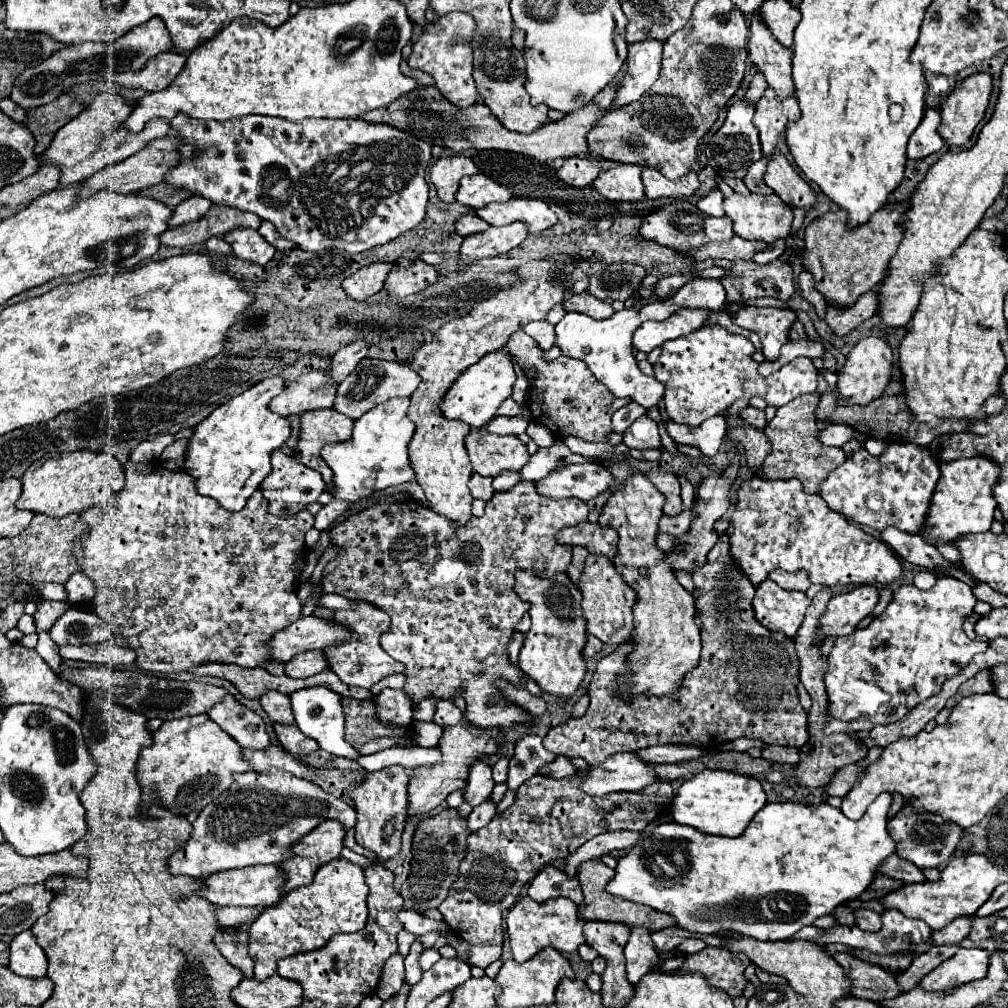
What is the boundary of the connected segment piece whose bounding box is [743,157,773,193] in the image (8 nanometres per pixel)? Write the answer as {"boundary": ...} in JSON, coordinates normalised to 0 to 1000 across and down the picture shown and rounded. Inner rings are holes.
{"boundary":[[[755,156],[749,164],[745,164],[745,168],[741,170],[741,174],[739,174],[739,184],[743,186],[743,189],[745,191],[767,191],[761,184],[759,184],[759,180],[757,180],[757,174],[759,174],[759,170],[761,170],[761,164],[763,164],[763,156]]]}

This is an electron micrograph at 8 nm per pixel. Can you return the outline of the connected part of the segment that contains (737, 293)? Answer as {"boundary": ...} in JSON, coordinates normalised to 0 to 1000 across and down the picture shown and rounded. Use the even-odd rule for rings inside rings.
{"boundary":[[[769,257],[763,263],[751,263],[747,259],[729,259],[725,273],[715,277],[721,287],[721,301],[735,301],[749,295],[783,297],[787,293],[787,269],[785,263]]]}

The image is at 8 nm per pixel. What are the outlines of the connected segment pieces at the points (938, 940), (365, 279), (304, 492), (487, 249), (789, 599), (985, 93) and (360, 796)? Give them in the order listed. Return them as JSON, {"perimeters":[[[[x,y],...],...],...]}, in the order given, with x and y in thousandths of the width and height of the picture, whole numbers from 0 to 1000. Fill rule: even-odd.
{"perimeters":[[[[949,910],[949,914],[943,914],[943,918],[939,918],[934,924],[926,924],[926,936],[928,938],[949,938],[953,936],[961,924],[963,924],[963,914],[965,910]]],[[[370,261],[358,265],[340,279],[340,289],[348,297],[364,299],[364,295],[370,295],[374,289],[378,289],[380,279],[384,275],[384,267],[388,267],[388,261]]],[[[285,443],[275,445],[269,451],[269,461],[271,461],[271,467],[261,475],[259,487],[261,487],[263,495],[267,497],[267,507],[275,513],[291,513],[293,509],[305,505],[307,499],[314,497],[316,491],[322,487],[322,477],[320,477],[318,469],[293,457],[291,445],[285,445]]],[[[511,219],[503,225],[485,225],[479,231],[463,233],[455,249],[457,267],[461,267],[467,259],[477,259],[483,255],[503,251],[513,243],[517,243],[521,235],[523,235],[523,229],[517,219]]],[[[759,574],[749,588],[747,604],[749,612],[763,626],[777,626],[781,632],[789,632],[797,618],[803,594],[795,586],[777,586],[765,574]]],[[[969,72],[949,84],[934,102],[932,134],[947,146],[957,144],[975,118],[985,90],[985,74]]],[[[384,761],[372,767],[366,767],[358,779],[348,779],[346,789],[352,795],[354,805],[354,818],[352,818],[352,832],[354,836],[372,846],[376,850],[376,856],[382,856],[384,852],[392,850],[398,844],[398,826],[404,807],[404,765],[400,761]],[[390,816],[390,826],[382,830],[382,818]]]]}

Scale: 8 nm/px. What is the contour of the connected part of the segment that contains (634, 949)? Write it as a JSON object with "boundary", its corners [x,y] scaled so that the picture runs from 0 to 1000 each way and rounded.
{"boundary":[[[628,922],[626,930],[620,938],[620,959],[622,959],[622,971],[630,977],[638,967],[642,967],[646,961],[652,959],[654,945],[648,939],[648,934],[644,930],[642,922]]]}

